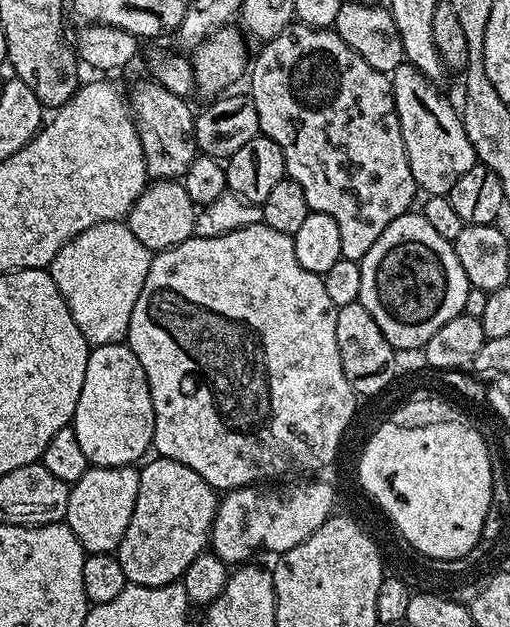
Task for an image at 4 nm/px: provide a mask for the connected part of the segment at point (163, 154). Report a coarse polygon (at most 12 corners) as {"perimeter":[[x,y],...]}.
{"perimeter":[[149,79],[131,112],[150,178],[175,181],[199,155],[195,109]]}

